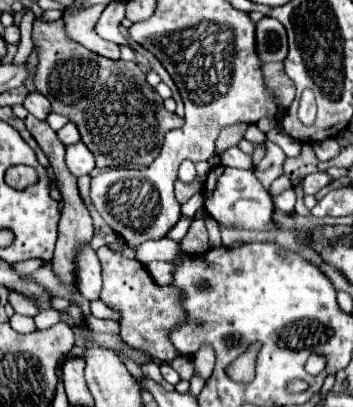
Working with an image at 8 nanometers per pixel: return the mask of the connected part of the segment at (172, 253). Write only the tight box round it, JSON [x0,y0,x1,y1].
[136,239,186,263]

